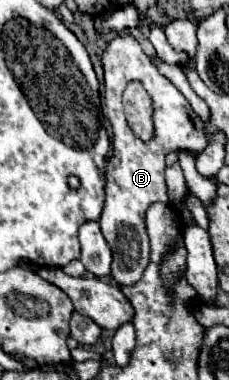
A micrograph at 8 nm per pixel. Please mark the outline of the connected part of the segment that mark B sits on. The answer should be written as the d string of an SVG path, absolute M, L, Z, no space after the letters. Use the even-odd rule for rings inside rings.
M122 32L114 40L108 42L106 50L102 52L102 66L104 70L104 97L107 118L114 130L114 154L106 160L106 200L104 200L104 210L100 216L100 228L102 234L112 248L112 278L118 284L134 284L140 280L146 264L148 264L148 234L144 226L144 216L146 208L152 202L162 202L168 200L166 194L166 182L164 182L164 158L170 152L176 150L192 150L192 152L202 152L208 144L206 134L204 134L204 122L200 120L200 126L194 126L192 118L192 106L184 98L184 94L168 82L156 66L152 66L150 58L142 52L138 40ZM138 80L146 92L152 96L152 122L154 122L154 136L144 142L140 140L130 126L126 124L124 118L124 108L122 108L122 92L128 82Z

